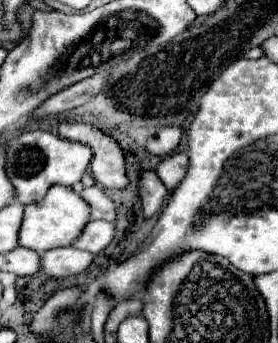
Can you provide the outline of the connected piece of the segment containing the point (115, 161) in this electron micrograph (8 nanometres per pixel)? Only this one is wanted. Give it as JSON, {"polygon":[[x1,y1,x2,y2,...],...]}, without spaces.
{"polygon":[[60,122,58,134,66,140,76,140,92,148,92,176,104,188,126,188,130,184,124,150,112,136,84,122]]}

